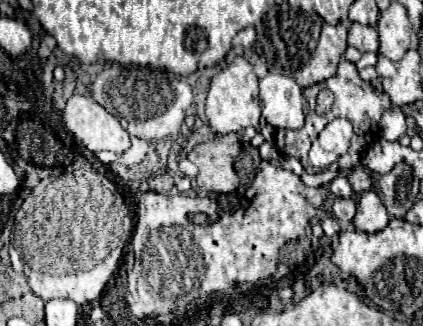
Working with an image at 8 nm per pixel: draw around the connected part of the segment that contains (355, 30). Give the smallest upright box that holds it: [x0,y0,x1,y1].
[348,24,378,52]

